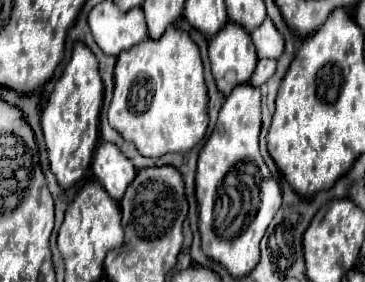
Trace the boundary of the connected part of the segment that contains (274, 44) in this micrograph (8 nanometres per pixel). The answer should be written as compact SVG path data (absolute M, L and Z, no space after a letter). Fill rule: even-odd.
M266 18L258 28L254 28L254 32L250 36L256 46L258 58L276 58L276 60L280 58L280 54L284 50L284 38L276 30L276 26L270 18Z

